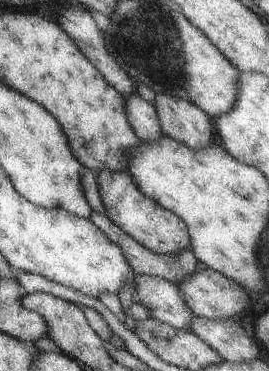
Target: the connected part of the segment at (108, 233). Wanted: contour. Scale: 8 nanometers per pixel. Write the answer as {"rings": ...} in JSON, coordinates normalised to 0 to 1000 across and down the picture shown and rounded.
{"rings":[[[335,566],[327,590],[457,682],[465,706],[494,739],[599,747],[654,765],[665,752],[725,728],[729,695],[710,671],[680,671],[617,687],[587,687],[465,631],[383,574]]]}

